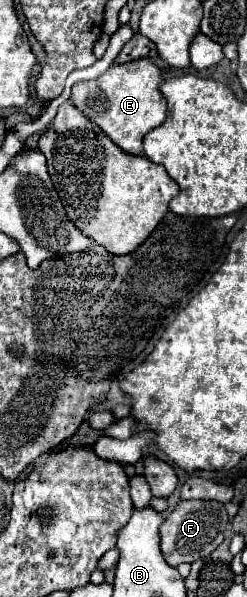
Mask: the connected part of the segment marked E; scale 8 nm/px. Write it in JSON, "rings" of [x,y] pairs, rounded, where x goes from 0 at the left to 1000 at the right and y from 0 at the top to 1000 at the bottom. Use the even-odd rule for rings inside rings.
{"rings":[[[607,101],[462,107],[389,134],[316,137],[291,147],[283,171],[518,258],[575,258],[575,231],[672,198],[672,168],[648,157],[648,117]]]}

